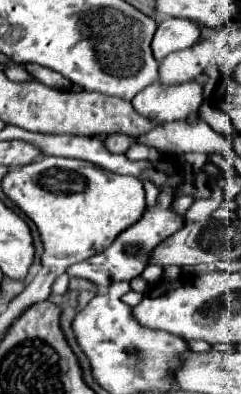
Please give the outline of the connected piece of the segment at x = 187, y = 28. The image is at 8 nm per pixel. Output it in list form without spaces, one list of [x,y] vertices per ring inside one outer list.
[[[163,19],[155,31],[151,49],[157,61],[163,61],[169,53],[189,49],[201,39],[201,29],[189,19]]]

